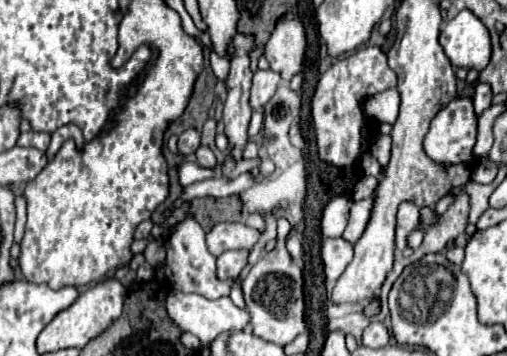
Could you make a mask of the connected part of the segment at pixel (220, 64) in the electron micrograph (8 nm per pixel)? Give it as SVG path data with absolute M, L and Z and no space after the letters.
M210 54L210 64L212 64L212 70L214 70L214 74L218 76L218 80L226 80L226 76L228 76L228 66L230 66L230 60L226 60L226 58L220 58L218 54Z

